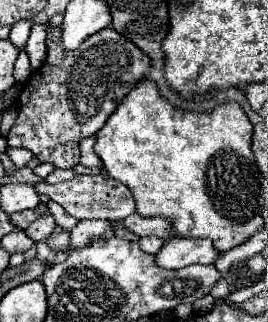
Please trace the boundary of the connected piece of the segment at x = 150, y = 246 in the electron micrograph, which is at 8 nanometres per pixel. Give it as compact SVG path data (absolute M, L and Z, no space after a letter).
M146 236L146 238L140 238L140 248L144 250L144 252L150 252L150 254L156 254L160 248L162 248L162 244L164 244L164 240L162 238L154 238L154 236Z

